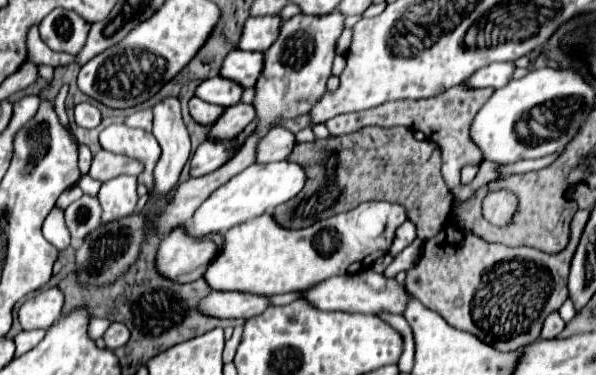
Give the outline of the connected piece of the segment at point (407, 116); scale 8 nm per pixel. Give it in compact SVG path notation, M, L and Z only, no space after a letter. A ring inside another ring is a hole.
M454 86L454 88L450 88L434 98L426 98L426 100L396 100L396 102L384 102L384 104L370 108L370 110L340 114L336 118L330 118L326 122L326 128L328 128L330 136L350 134L350 132L364 128L364 126L382 126L382 128L406 126L410 130L418 130L440 148L442 176L444 176L446 186L452 190L460 184L460 168L462 166L482 162L482 152L478 152L478 148L474 148L474 144L470 144L468 128L470 128L470 120L474 118L478 108L482 108L482 104L492 96L492 92L494 92L492 88L468 90L462 86Z

